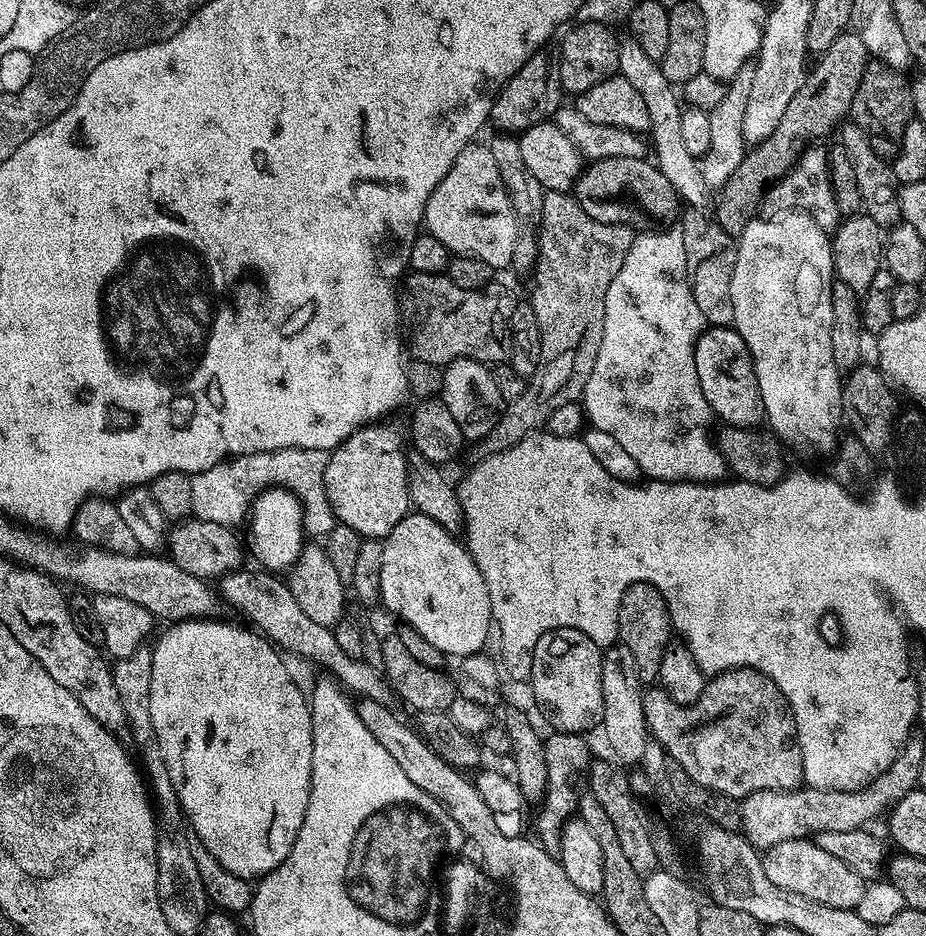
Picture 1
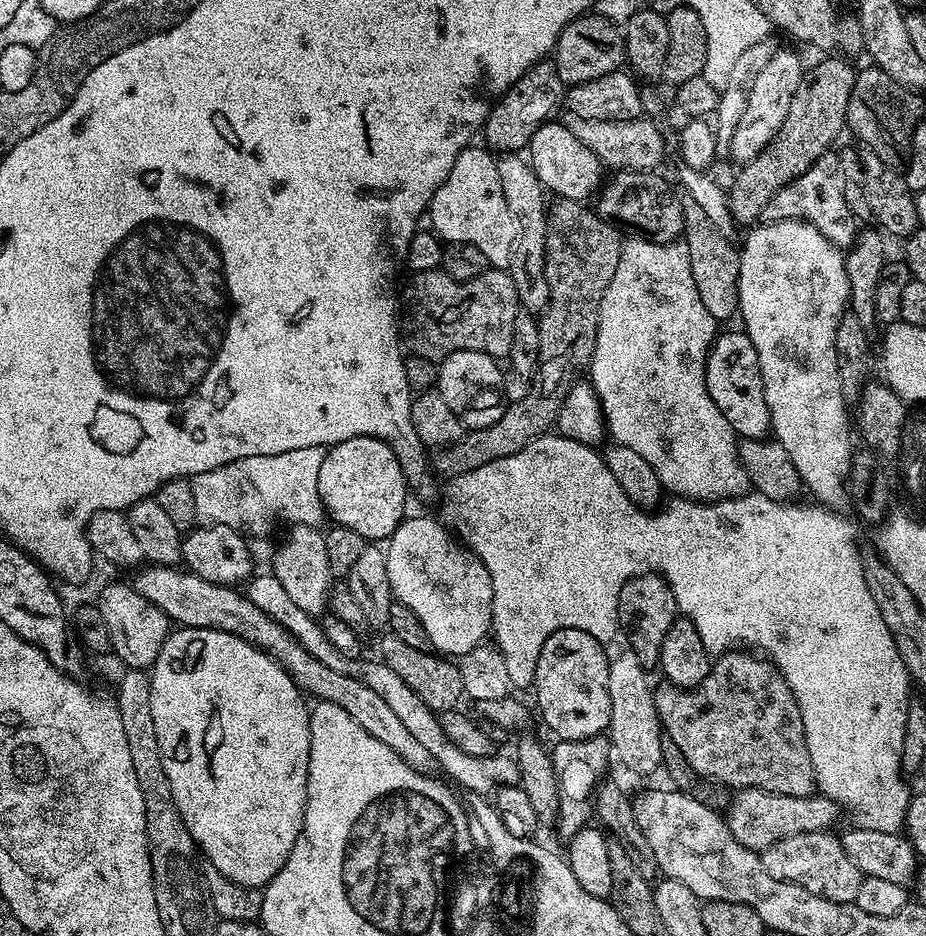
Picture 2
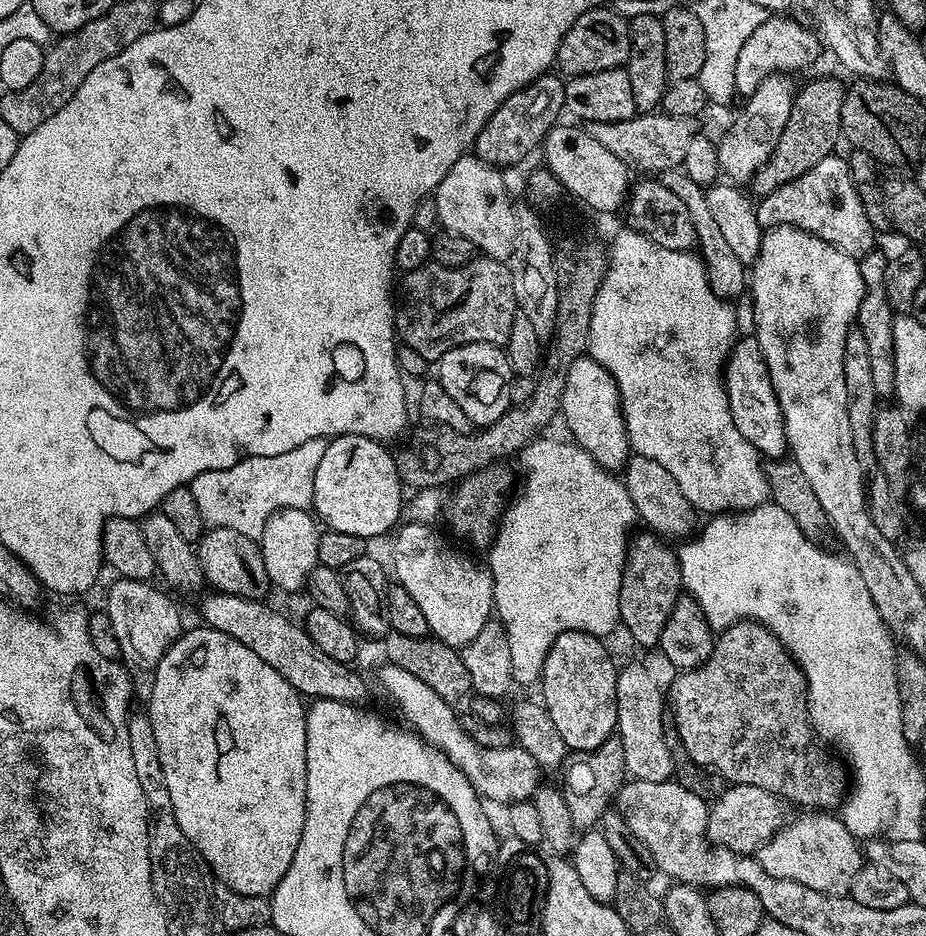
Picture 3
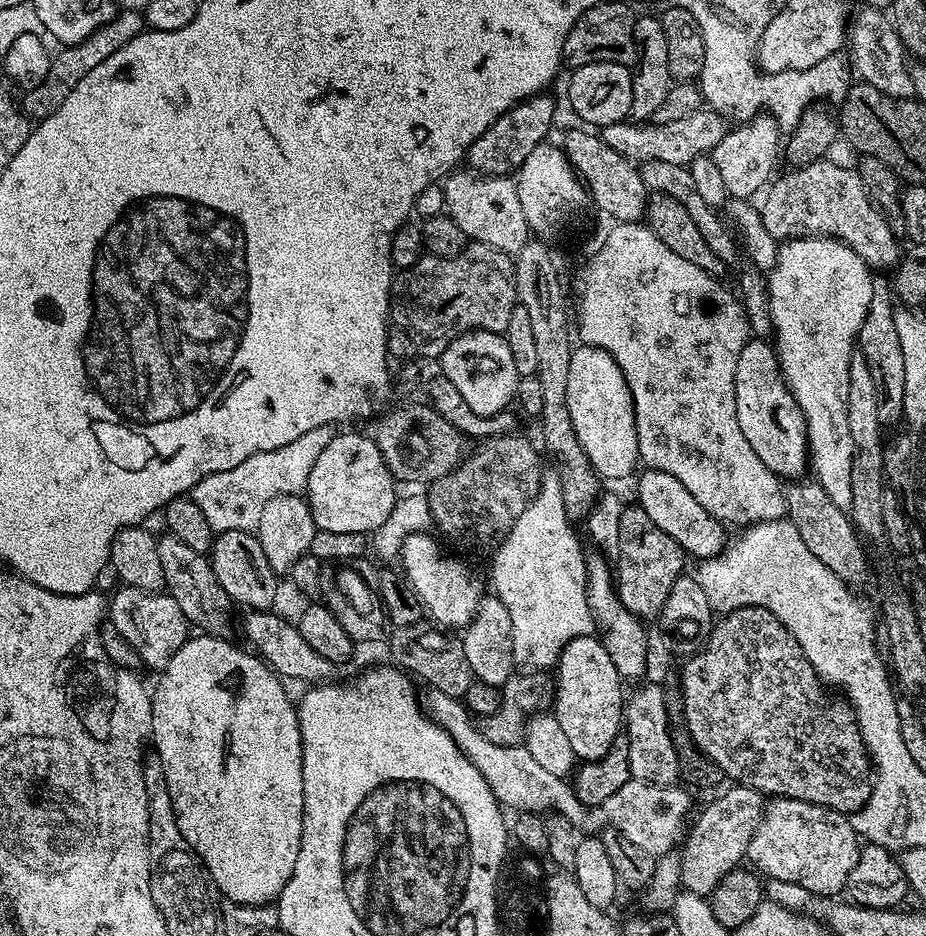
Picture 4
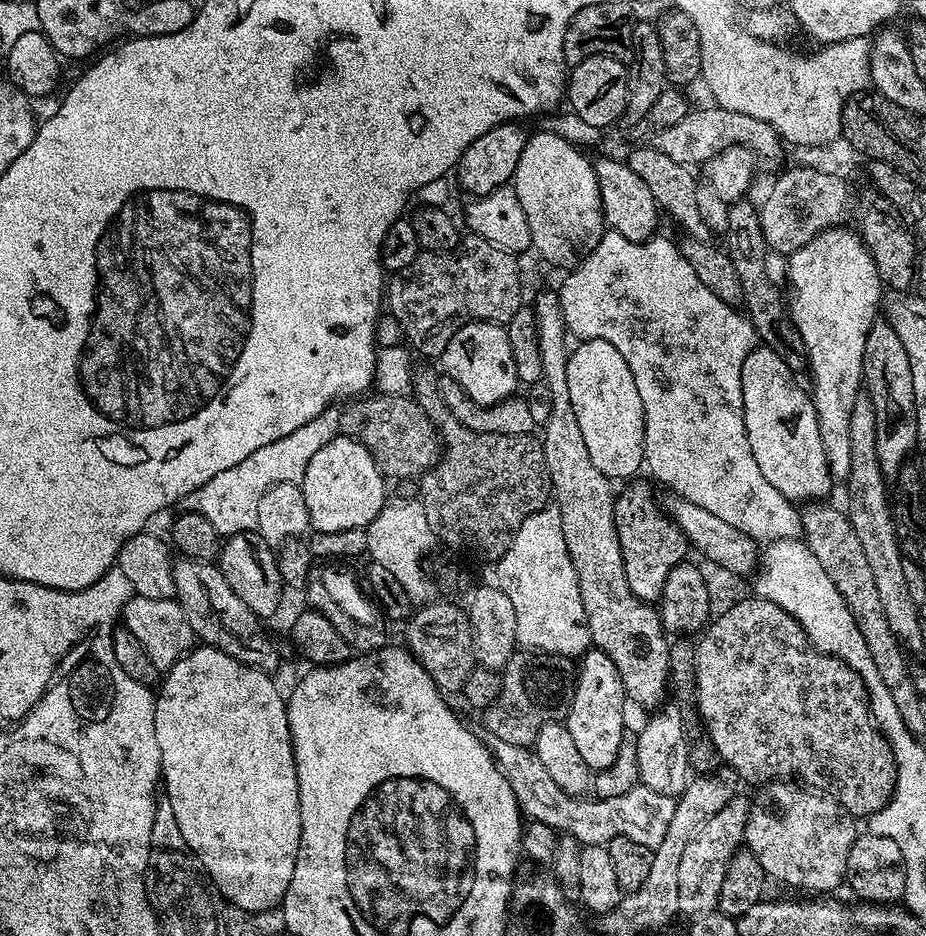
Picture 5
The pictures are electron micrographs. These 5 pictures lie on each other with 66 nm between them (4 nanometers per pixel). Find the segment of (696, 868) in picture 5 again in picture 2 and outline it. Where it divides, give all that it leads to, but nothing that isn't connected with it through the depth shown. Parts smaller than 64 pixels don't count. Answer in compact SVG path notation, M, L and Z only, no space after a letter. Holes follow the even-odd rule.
M741 788L731 797L726 809L726 819L730 834L739 844L753 850L772 848L787 836L797 836L807 832L827 832L833 826L842 809L829 798L813 794L810 796L787 796L774 794L761 788Z

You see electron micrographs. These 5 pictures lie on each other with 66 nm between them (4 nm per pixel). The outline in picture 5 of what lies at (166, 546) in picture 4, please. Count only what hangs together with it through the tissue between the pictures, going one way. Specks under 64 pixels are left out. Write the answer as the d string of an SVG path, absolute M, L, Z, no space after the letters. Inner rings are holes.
M180 558L172 565L172 577L176 586L174 598L182 606L197 641L222 650L226 654L230 654L230 658L238 658L238 662L251 668L257 668L260 672L275 673L275 668L280 664L280 652L276 649L275 642L264 633L264 628L260 625L263 624L261 617L256 616L254 610L250 610L250 606L246 606L246 602L242 602L242 598L238 598L238 594L234 594L234 590L230 590L230 582L226 582L219 563Z

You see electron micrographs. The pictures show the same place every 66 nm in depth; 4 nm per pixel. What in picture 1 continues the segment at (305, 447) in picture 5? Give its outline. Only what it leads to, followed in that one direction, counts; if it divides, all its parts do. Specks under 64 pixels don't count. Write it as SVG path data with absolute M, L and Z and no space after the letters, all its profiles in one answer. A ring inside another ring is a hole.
M283 448L226 459L221 464L210 466L210 470L202 470L192 476L192 516L206 522L236 526L240 519L241 523L249 515L252 501L265 488L275 486L288 489L300 499L304 506L305 533L312 538L327 538L338 523L330 498L326 496L328 457L328 452L313 448Z

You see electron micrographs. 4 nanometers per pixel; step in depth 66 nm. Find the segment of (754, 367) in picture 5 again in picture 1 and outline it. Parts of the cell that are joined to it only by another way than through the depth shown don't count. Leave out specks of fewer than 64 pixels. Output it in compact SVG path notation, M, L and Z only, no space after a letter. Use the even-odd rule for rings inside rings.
M708 326L696 340L694 366L698 366L698 386L712 407L713 417L720 416L733 428L756 428L765 419L762 394L754 374L752 355L742 338L731 326Z

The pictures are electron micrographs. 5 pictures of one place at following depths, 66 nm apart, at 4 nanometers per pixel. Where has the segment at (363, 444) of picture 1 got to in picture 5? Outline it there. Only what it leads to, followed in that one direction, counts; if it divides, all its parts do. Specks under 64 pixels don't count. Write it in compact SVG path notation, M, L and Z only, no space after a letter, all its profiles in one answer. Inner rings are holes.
M343 434L335 436L330 442L326 442L326 446L322 446L322 450L318 450L318 454L314 454L314 458L310 458L306 466L306 474L299 481L300 489L306 498L309 525L318 532L367 529L368 524L374 522L374 518L378 518L378 514L386 503L384 484L386 484L386 478L378 470L366 446L362 446L358 441L351 440Z

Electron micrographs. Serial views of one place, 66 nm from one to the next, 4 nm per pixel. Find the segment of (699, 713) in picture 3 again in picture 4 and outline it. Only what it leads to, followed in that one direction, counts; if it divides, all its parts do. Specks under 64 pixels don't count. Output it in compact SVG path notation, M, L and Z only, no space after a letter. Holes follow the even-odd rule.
M739 608L721 615L713 623L712 633L704 647L696 655L687 657L683 664L684 673L678 676L678 683L684 695L684 717L686 718L686 726L690 730L690 738L695 742L696 748L702 750L702 754L709 756L719 766L721 773L727 779L729 776L732 782L735 782L739 787L753 788L768 798L777 796L798 798L802 802L821 804L845 814L859 812L863 808L870 798L872 790L870 777L873 775L874 765L868 755L868 749L864 746L860 728L856 724L856 714L847 703L836 704L832 702L828 704L827 698L824 697L825 685L816 675L814 666L810 666L806 654L802 654L802 646L798 646L798 642L790 634L790 630L786 630L786 626L782 626L782 622L778 622L778 618L774 618L774 614L770 614L770 610Z

